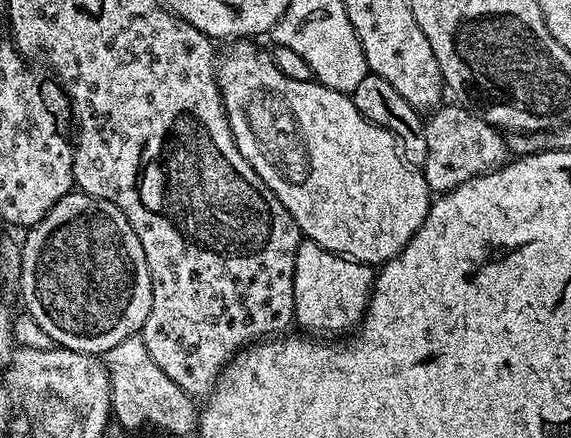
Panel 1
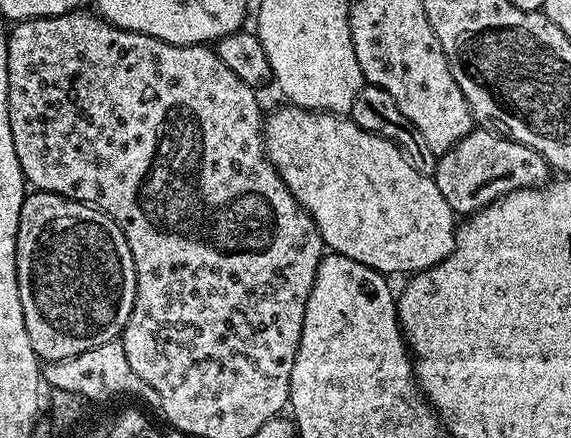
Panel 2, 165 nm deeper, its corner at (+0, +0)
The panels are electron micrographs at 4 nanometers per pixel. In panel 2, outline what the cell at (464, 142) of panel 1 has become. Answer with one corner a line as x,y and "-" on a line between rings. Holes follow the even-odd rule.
480,126
466,133
450,150
439,153
434,179
453,212
471,214
519,188
539,188
549,176
550,169
542,154

